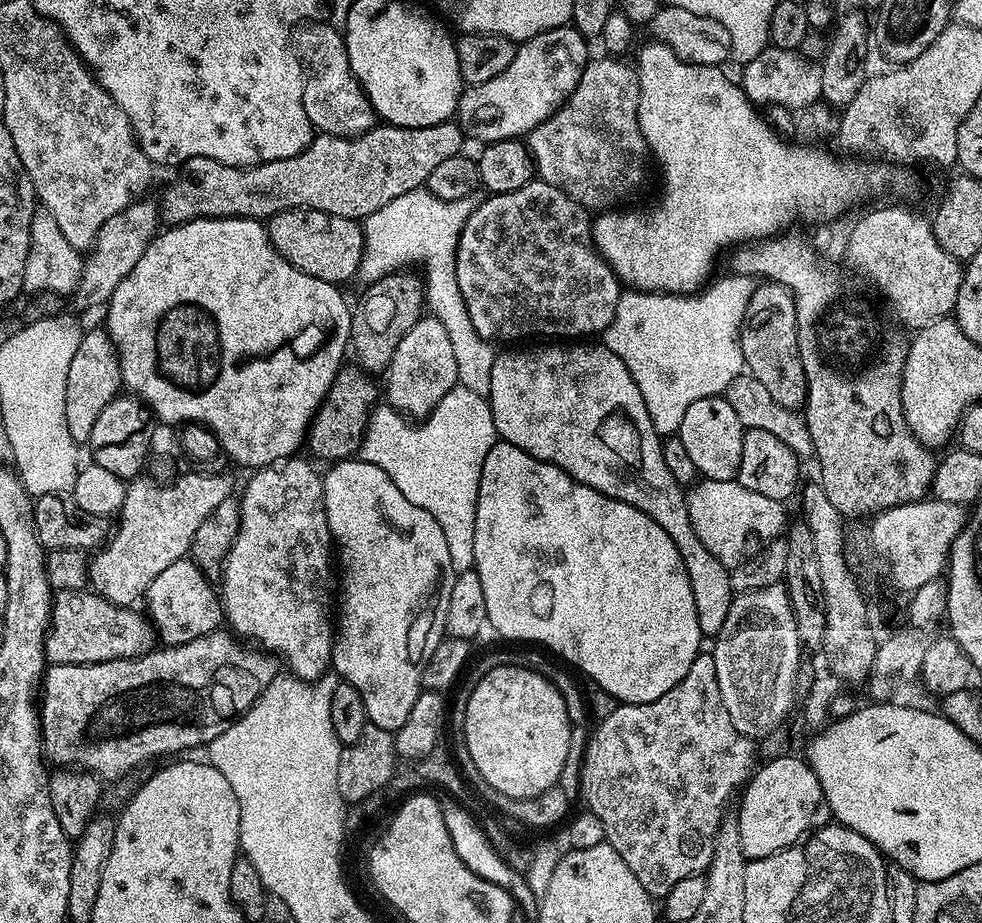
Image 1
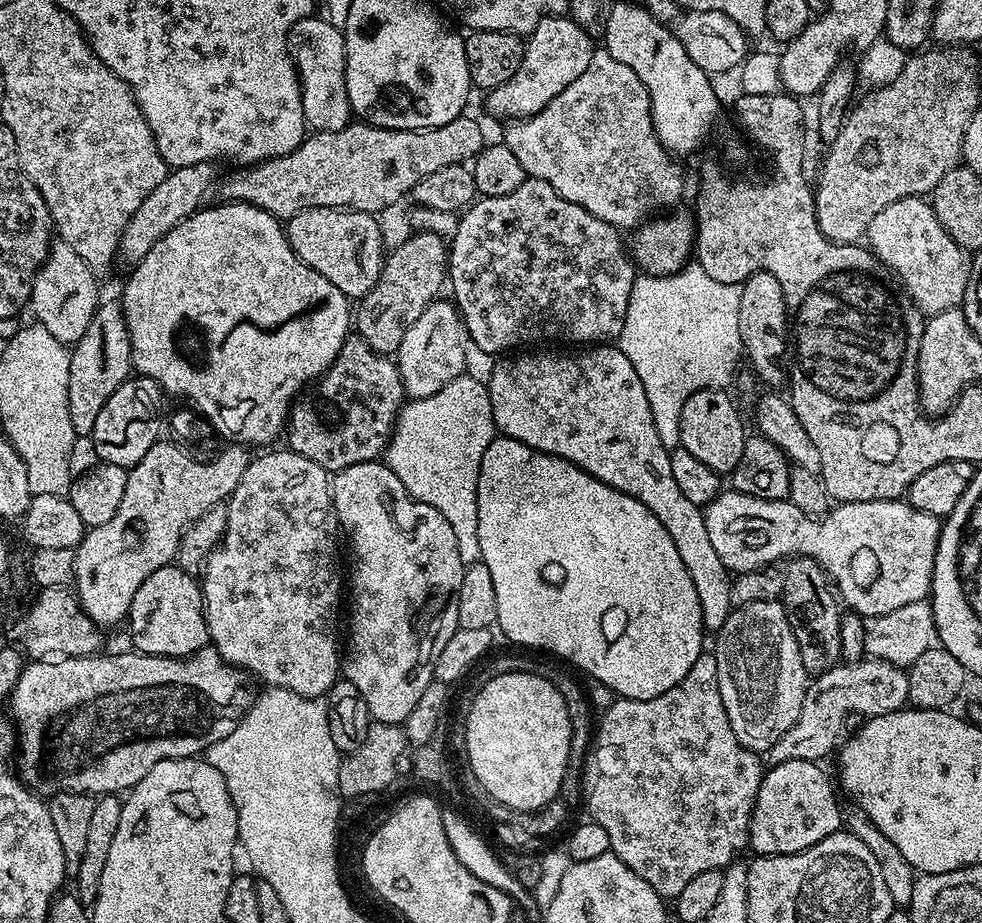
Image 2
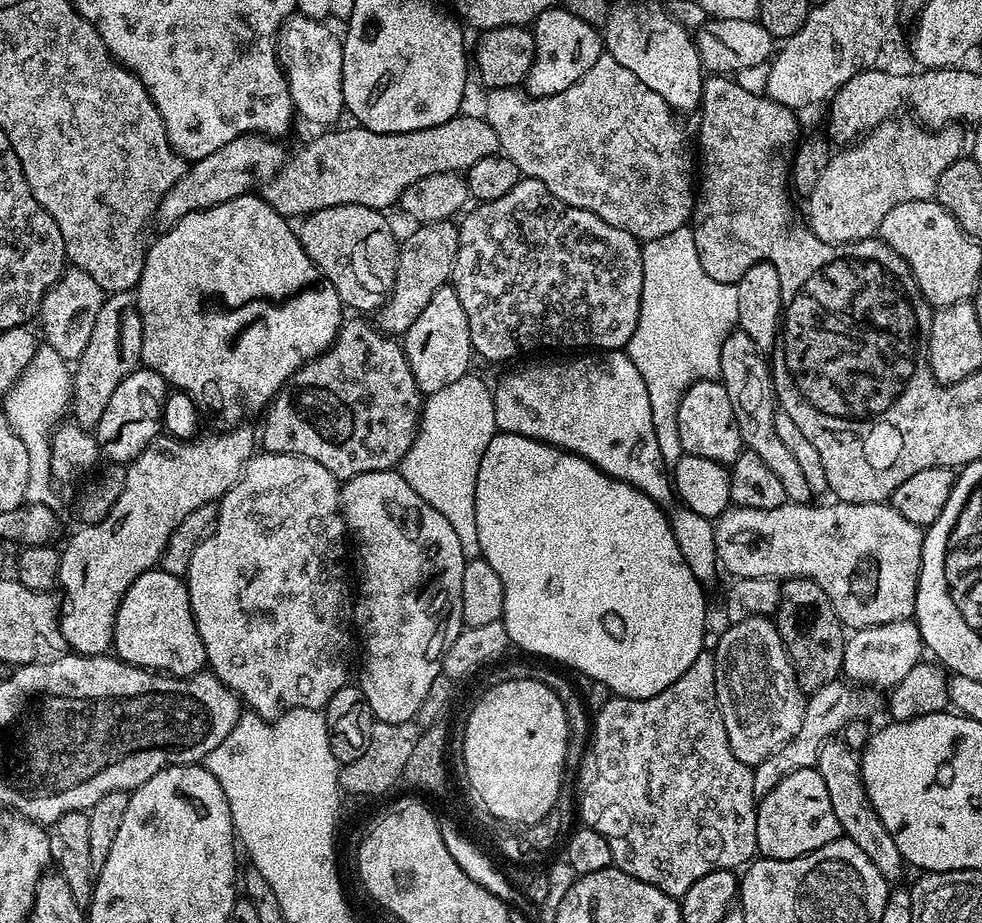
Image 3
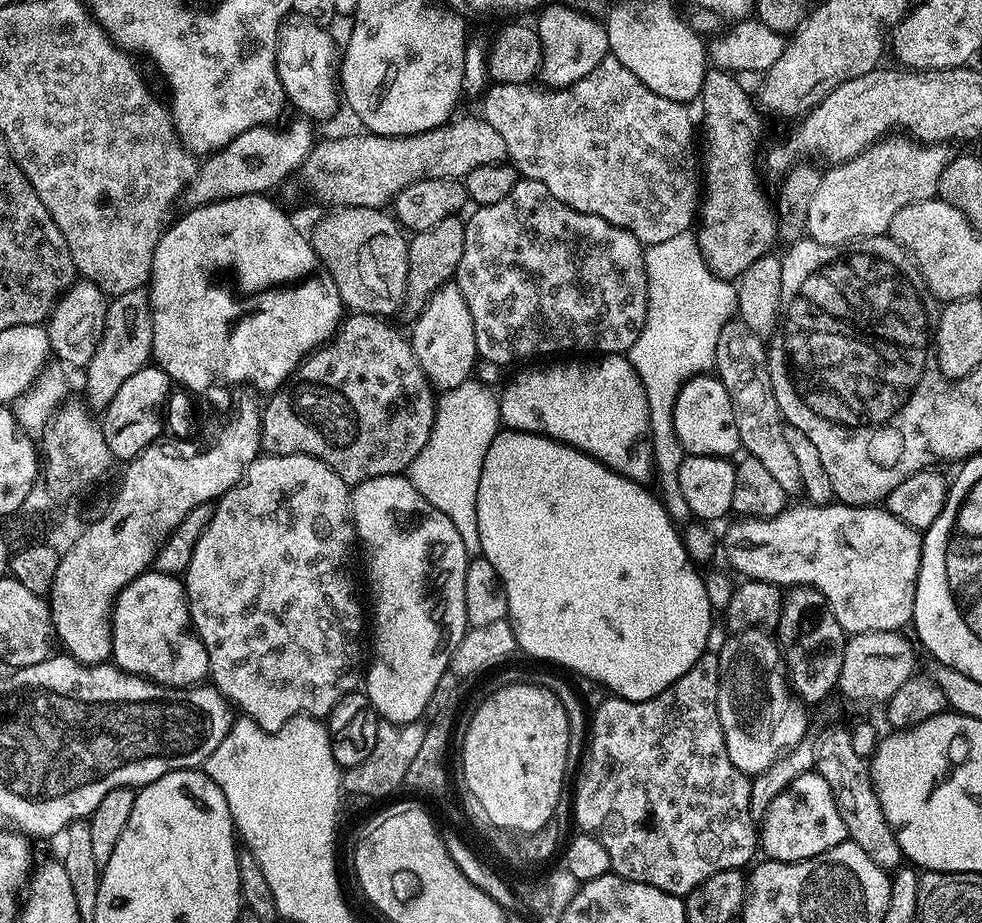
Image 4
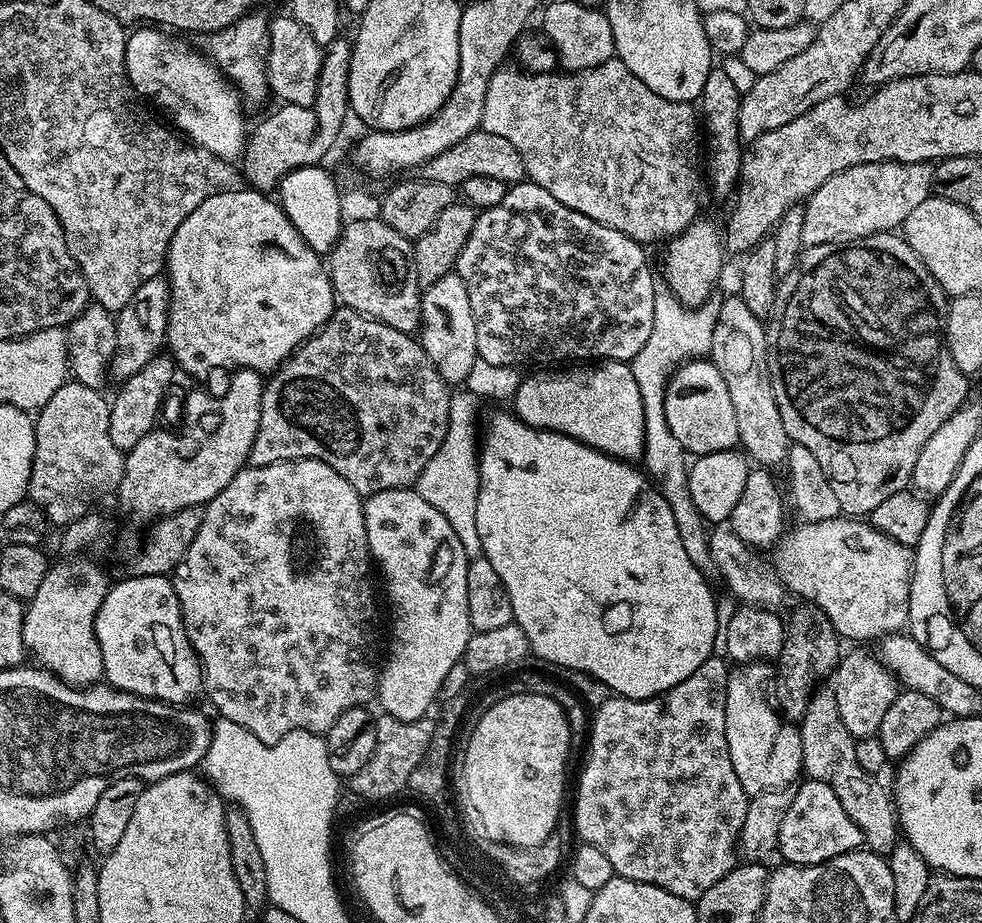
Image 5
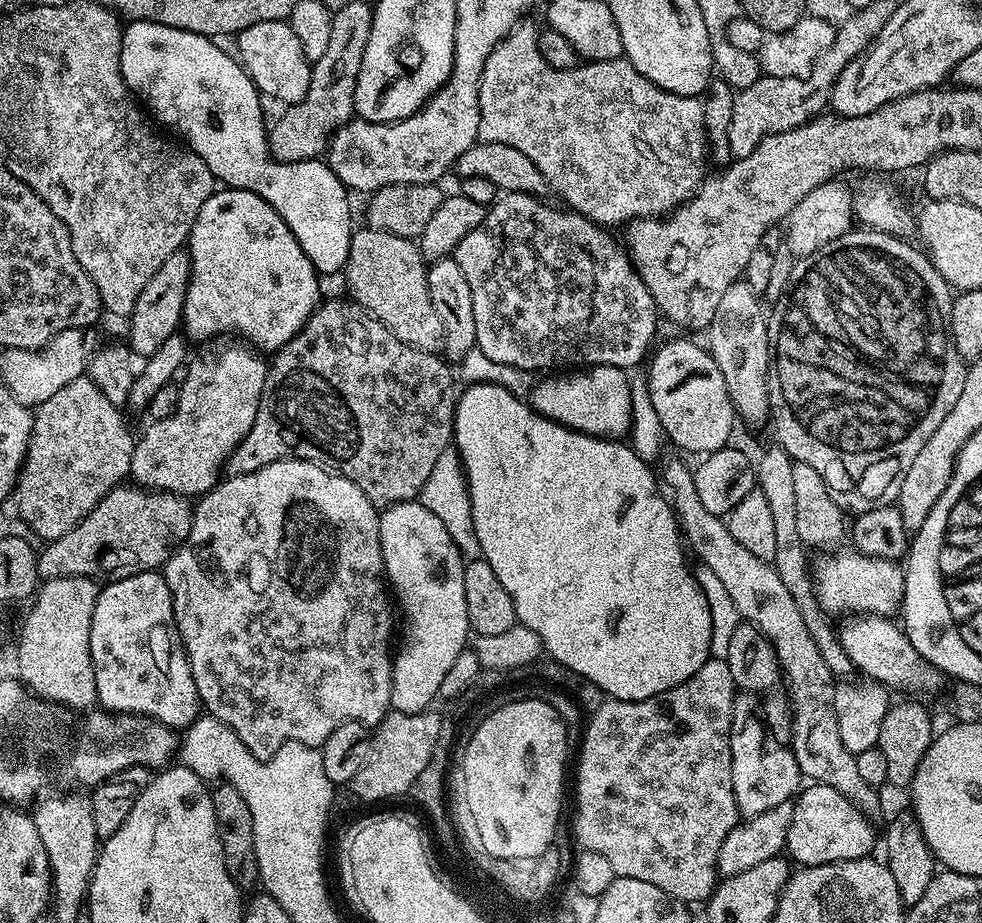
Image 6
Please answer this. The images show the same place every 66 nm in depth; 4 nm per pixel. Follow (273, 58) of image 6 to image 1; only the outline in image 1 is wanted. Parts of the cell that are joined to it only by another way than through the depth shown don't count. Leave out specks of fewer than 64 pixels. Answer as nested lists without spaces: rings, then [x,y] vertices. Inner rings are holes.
[[[308,22],[298,32],[298,55],[304,66],[304,105],[313,129],[330,136],[358,136],[377,127],[378,117],[364,87],[352,72],[344,32],[331,23]]]

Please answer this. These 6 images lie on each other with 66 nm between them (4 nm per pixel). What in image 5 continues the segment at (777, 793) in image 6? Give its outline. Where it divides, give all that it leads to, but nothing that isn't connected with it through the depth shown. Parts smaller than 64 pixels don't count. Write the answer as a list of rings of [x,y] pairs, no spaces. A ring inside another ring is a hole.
[[[768,662],[736,664],[729,671],[726,682],[726,742],[730,750],[730,762],[734,762],[734,774],[738,774],[738,782],[742,782],[742,790],[749,797],[787,789],[788,783],[796,775],[800,776],[804,767],[800,729],[795,723],[787,723],[770,699],[769,684],[773,676],[773,665]]]

